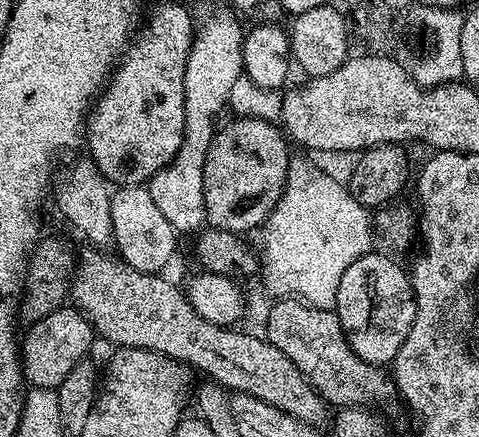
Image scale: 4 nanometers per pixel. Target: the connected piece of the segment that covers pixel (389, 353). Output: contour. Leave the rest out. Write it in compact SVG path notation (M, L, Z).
M370 250L366 256L351 262L343 278L339 278L335 309L351 350L355 350L359 358L378 366L392 365L399 346L403 346L403 338L407 338L411 330L411 322L415 322L417 309L408 271L389 256Z

